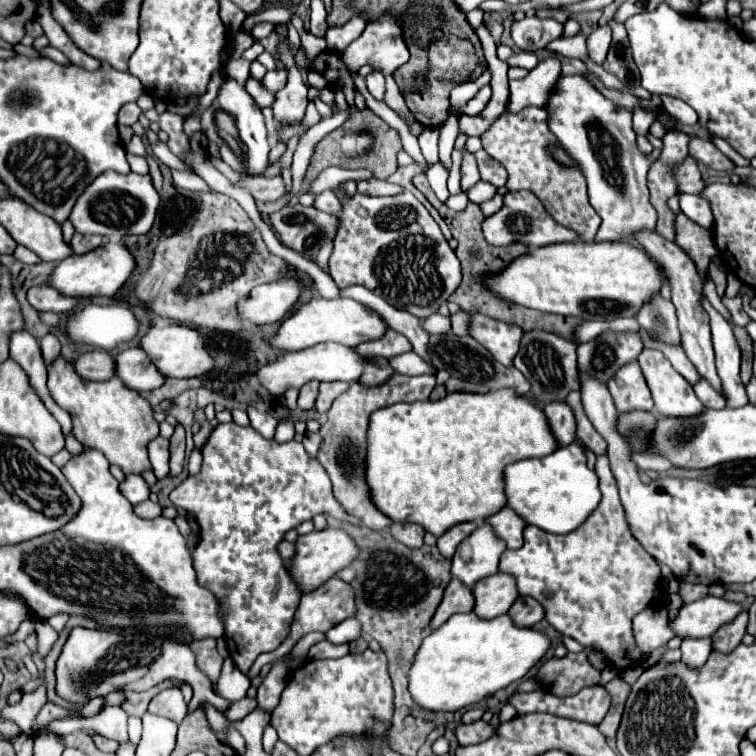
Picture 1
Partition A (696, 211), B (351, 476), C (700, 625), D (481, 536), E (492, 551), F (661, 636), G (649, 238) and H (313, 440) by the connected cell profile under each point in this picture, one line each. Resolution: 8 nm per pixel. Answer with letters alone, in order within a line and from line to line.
A
B
C
D E
F
G
H

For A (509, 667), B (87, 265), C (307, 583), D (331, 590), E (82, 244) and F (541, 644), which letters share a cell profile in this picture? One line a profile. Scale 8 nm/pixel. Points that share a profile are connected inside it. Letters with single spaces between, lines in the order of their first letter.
A F
B
C
D
E

